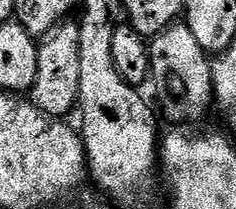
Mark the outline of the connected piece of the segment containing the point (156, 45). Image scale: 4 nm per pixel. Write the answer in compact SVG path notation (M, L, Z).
M174 24L167 27L157 38L152 39L149 46L149 56L151 59L151 74L156 78L170 78L173 82L181 85L178 94L169 94L165 98L165 110L169 113L169 118L173 124L185 124L181 122L197 122L209 110L209 105L214 105L213 96L213 62L210 55L205 53L203 48L199 48L199 40L191 36L191 28L187 24Z

